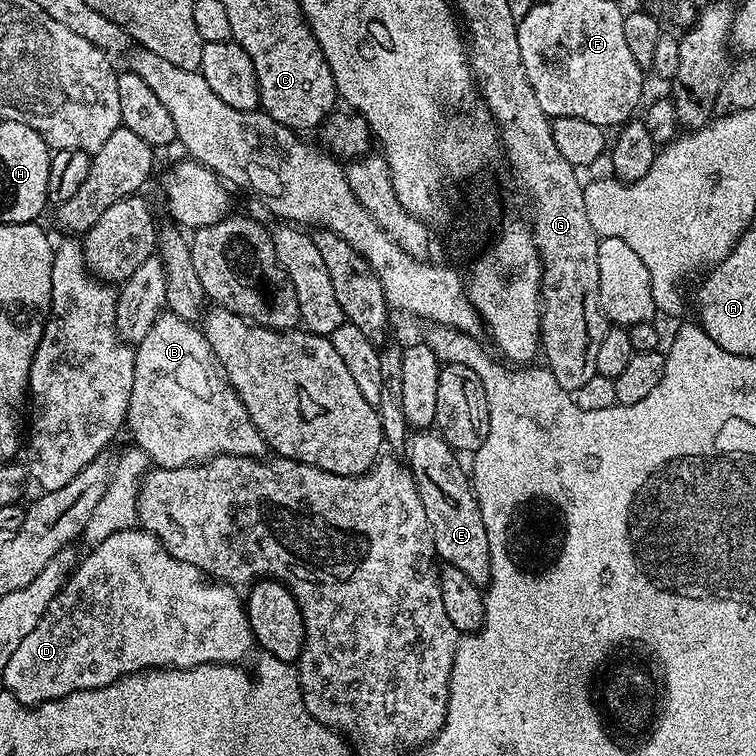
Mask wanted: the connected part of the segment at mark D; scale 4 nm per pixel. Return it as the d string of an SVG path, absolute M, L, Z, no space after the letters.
M139 526L127 528L118 534L110 534L110 538L106 538L106 542L95 545L89 552L92 553L85 560L83 557L76 567L72 569L71 576L65 579L64 589L56 595L54 602L50 602L50 606L46 610L46 614L42 614L38 626L34 626L34 630L30 630L30 634L26 634L26 638L22 638L18 650L14 650L10 662L6 665L6 670L2 674L2 680L5 680L6 683L14 683L17 676L20 680L80 680L76 682L112 684L115 680L121 680L123 676L132 676L136 672L145 670L198 668L203 664L239 665L241 663L240 659L251 648L254 648L250 622L248 621L245 605L242 603L241 593L239 596L236 593L239 591L233 585L213 582L190 562L182 562L178 558L171 556L157 536L150 535Z

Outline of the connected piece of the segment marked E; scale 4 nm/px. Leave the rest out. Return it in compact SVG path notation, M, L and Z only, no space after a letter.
M432 430L415 433L406 445L406 463L412 469L412 477L418 486L418 494L422 498L422 506L426 509L426 522L430 522L430 534L436 543L437 557L444 564L458 566L466 578L478 585L487 585L492 579L490 570L490 542L486 538L486 522L482 522L482 510L476 501L476 492L472 489L469 473L460 465L461 457L455 448L451 448L445 440Z

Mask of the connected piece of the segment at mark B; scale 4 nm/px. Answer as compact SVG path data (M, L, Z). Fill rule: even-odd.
M167 310L150 326L146 338L135 345L134 390L130 394L127 431L132 431L135 447L142 449L158 468L181 468L187 464L202 464L215 456L263 457L266 445L262 434L249 418L246 406L232 388L224 367L218 362L210 342L193 321L178 318Z

